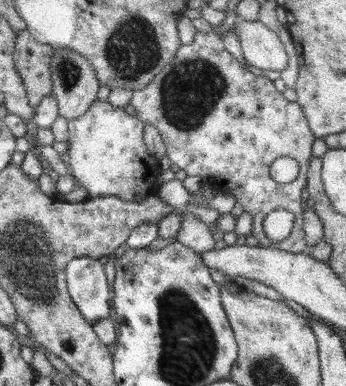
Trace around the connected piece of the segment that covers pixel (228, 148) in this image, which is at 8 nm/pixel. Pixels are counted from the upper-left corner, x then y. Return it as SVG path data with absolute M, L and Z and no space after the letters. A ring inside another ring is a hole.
M197 32L195 34L195 39L193 44L182 44L177 49L177 54L175 58L164 66L163 70L159 71L159 74L151 80L151 82L144 86L141 90L133 90L132 97L130 100L133 108L137 111L137 118L140 121L143 121L144 124L151 124L151 126L155 126L157 130L160 132L160 136L162 141L165 144L166 148L166 156L171 160L171 163L177 165L179 171L184 171L187 176L199 176L202 178L204 185L212 186L216 192L229 192L229 194L233 194L236 202L243 206L244 211L249 211L249 214L253 216L253 230L252 235L250 237L251 242L263 246L265 248L275 247L277 249L286 250L287 252L291 252L293 254L297 254L299 252L306 251L309 247L306 245L305 233L303 230L303 219L307 216L301 207L303 204L303 189L306 188L306 178L309 167L309 161L311 160L311 147L313 141L316 139L310 126L308 125L308 120L302 111L301 106L297 102L289 102L283 95L280 93L274 82L271 81L267 77L256 76L251 73L249 69L245 68L237 59L235 59L223 46L223 39L217 33L211 32L204 34L203 32ZM281 157L289 157L293 160L296 160L299 166L298 177L293 180L293 182L288 182L287 184L281 184L276 180L271 178L270 168L271 164L275 162L276 158ZM274 210L286 210L292 212L294 214L294 225L290 235L285 238L285 240L280 240L279 242L271 242L267 236L265 236L265 232L263 232L263 219L267 214L273 212Z

